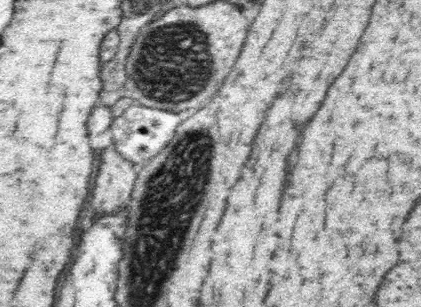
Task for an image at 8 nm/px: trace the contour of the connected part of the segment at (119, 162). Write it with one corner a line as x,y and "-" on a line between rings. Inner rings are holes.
113,144
104,149
94,190
91,191
93,215
114,214
127,206
137,176
137,167
122,158

